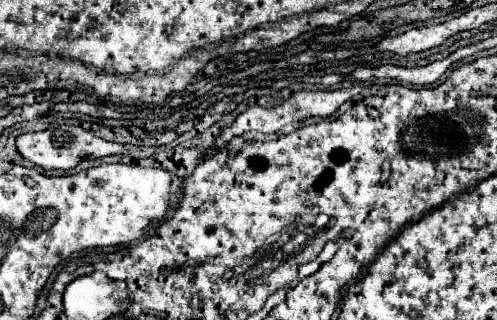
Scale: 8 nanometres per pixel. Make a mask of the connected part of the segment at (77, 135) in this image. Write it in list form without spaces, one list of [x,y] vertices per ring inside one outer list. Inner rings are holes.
[[[60,126],[54,130],[44,130],[44,132],[28,132],[16,138],[18,152],[30,160],[32,164],[44,168],[44,170],[68,170],[74,168],[78,162],[86,158],[104,158],[110,154],[124,154],[126,146],[116,144],[116,142],[106,142],[90,132],[86,132],[82,126]]]

